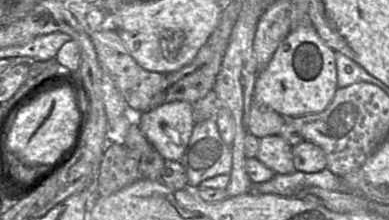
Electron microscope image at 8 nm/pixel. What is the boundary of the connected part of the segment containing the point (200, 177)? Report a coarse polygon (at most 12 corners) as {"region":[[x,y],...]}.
{"region":[[215,119],[195,123],[181,163],[192,186],[230,174]]}

